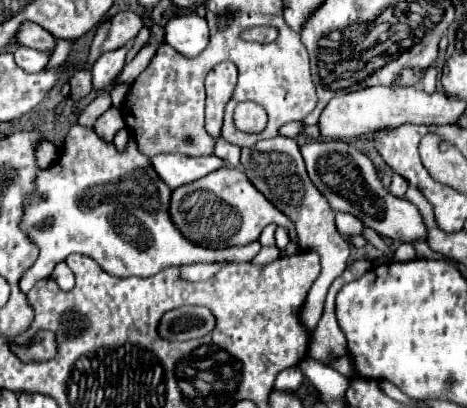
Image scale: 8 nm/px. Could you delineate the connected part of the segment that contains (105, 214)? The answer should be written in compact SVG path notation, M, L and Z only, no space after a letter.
M74 124L64 140L64 152L60 152L54 166L40 170L34 182L34 192L24 200L24 220L20 222L20 230L24 230L30 242L38 246L40 256L34 266L22 276L20 288L28 292L38 280L50 276L58 262L66 260L66 256L74 252L94 258L108 274L122 278L152 276L164 268L184 266L192 262L250 262L260 252L260 242L226 250L210 250L188 242L168 216L170 192L172 190L166 186L166 182L160 182L160 176L156 174L156 170L152 170L150 158L136 146L136 138L132 134L128 134L126 148L118 150L114 142L106 142L92 128Z

